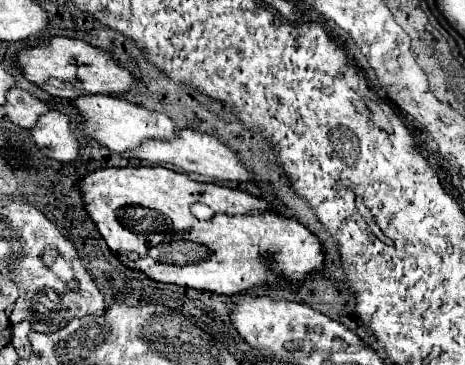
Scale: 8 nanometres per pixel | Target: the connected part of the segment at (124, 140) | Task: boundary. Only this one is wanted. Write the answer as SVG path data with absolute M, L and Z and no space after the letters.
M91 94L91 96L79 96L73 104L85 118L85 122L83 122L85 132L117 154L125 154L125 152L139 148L139 144L143 144L143 140L175 140L175 136L179 134L177 124L169 116L151 112L137 104L131 104L125 98Z

